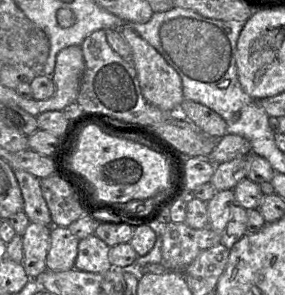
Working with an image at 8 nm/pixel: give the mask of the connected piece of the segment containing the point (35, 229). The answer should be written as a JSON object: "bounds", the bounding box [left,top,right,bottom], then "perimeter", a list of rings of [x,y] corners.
{"bounds":[22,222,53,279],"perimeter":[[[30,222],[22,234],[24,253],[22,264],[29,279],[36,279],[47,270],[46,257],[51,227],[53,226]]]}

